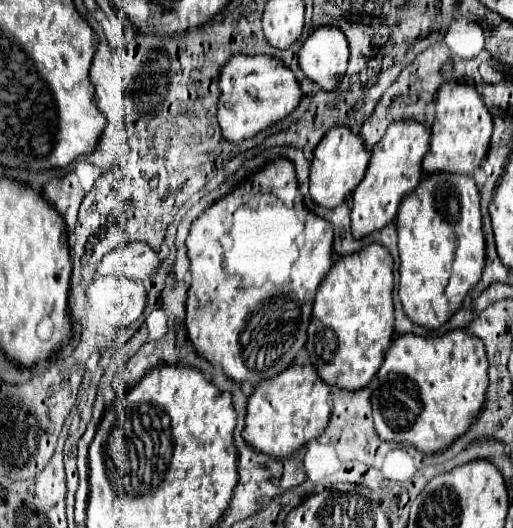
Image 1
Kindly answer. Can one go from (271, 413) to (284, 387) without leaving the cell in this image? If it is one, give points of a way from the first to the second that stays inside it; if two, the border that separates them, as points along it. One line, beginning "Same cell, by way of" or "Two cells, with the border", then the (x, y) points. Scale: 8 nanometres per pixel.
Same cell, by way of (278, 418)

